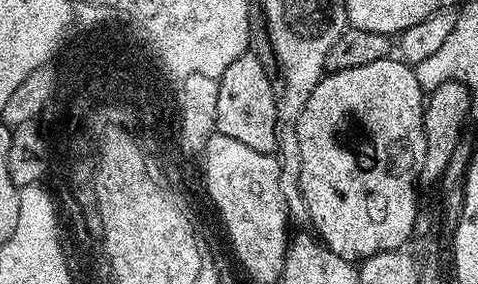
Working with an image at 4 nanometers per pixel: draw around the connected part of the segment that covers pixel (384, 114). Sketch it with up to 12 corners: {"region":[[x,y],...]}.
{"region":[[397,56],[329,72],[297,121],[312,229],[408,247],[426,95]]}

